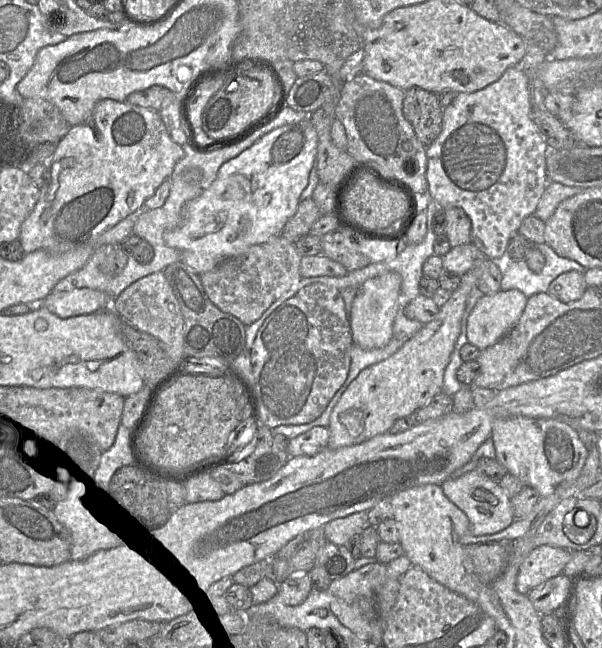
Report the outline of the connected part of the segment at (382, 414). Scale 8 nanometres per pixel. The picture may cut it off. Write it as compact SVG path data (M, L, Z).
M476 267L461 276L460 285L440 307L436 317L387 359L363 369L334 407L328 424L327 448L338 449L387 433L394 422L413 414L442 392L444 372L461 331L461 322L471 292L477 288Z

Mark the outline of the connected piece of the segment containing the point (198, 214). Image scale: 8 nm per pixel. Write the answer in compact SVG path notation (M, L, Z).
M308 117L265 134L250 148L225 162L213 183L187 203L181 223L164 233L165 244L180 252L181 262L203 274L224 260L281 235L308 185L317 145L317 132Z

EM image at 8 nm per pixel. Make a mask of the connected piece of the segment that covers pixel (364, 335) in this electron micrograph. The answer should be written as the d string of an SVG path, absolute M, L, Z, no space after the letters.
M388 272L366 280L358 289L350 313L353 345L362 349L376 349L389 343L393 335L394 320L398 310L402 278L397 272Z

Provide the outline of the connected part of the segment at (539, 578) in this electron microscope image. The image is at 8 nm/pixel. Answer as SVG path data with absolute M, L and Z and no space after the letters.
M542 545L534 548L520 565L516 578L517 591L527 595L547 580L560 575L571 557L572 551L560 547Z

